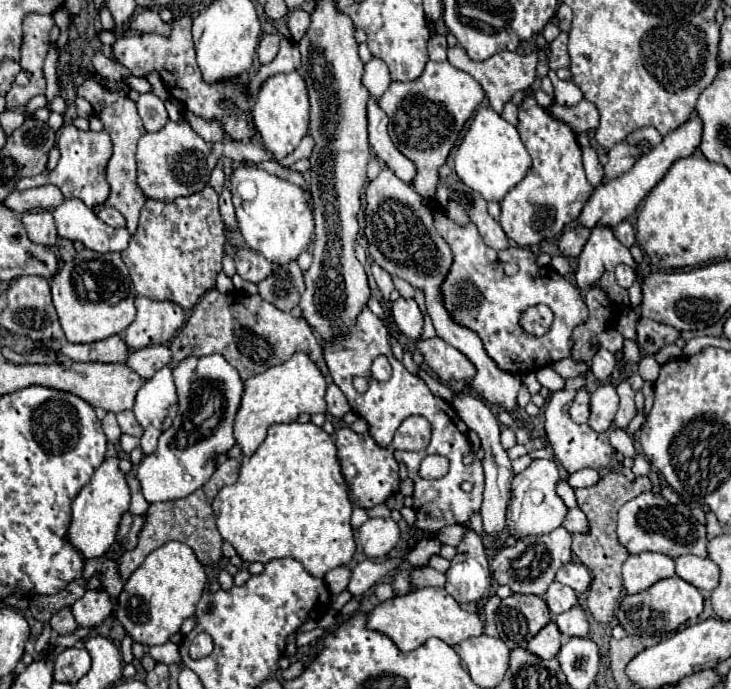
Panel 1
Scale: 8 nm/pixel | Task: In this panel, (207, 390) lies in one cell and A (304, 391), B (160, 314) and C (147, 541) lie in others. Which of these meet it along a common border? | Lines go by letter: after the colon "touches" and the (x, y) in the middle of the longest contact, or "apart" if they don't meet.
A: touches (236, 414)
B: apart
C: touches (187, 494)

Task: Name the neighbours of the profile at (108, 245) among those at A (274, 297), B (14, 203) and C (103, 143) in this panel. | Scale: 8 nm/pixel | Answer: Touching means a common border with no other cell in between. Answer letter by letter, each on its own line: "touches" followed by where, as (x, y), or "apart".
A: apart
B: touches (58, 205)
C: touches (82, 202)

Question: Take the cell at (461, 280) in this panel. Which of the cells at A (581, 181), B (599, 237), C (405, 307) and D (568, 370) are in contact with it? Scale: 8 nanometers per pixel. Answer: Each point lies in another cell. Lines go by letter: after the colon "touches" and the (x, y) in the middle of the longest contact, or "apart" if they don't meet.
A: touches (520, 246)
B: touches (577, 286)
C: apart
D: touches (559, 360)

